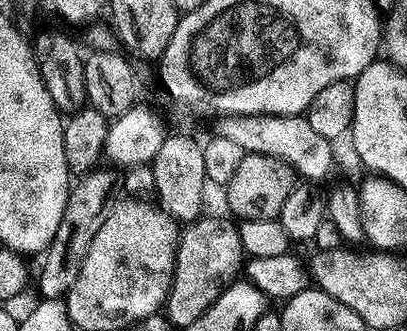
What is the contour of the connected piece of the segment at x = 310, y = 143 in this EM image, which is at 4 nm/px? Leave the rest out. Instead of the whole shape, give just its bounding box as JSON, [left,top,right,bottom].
[213,113,334,180]

